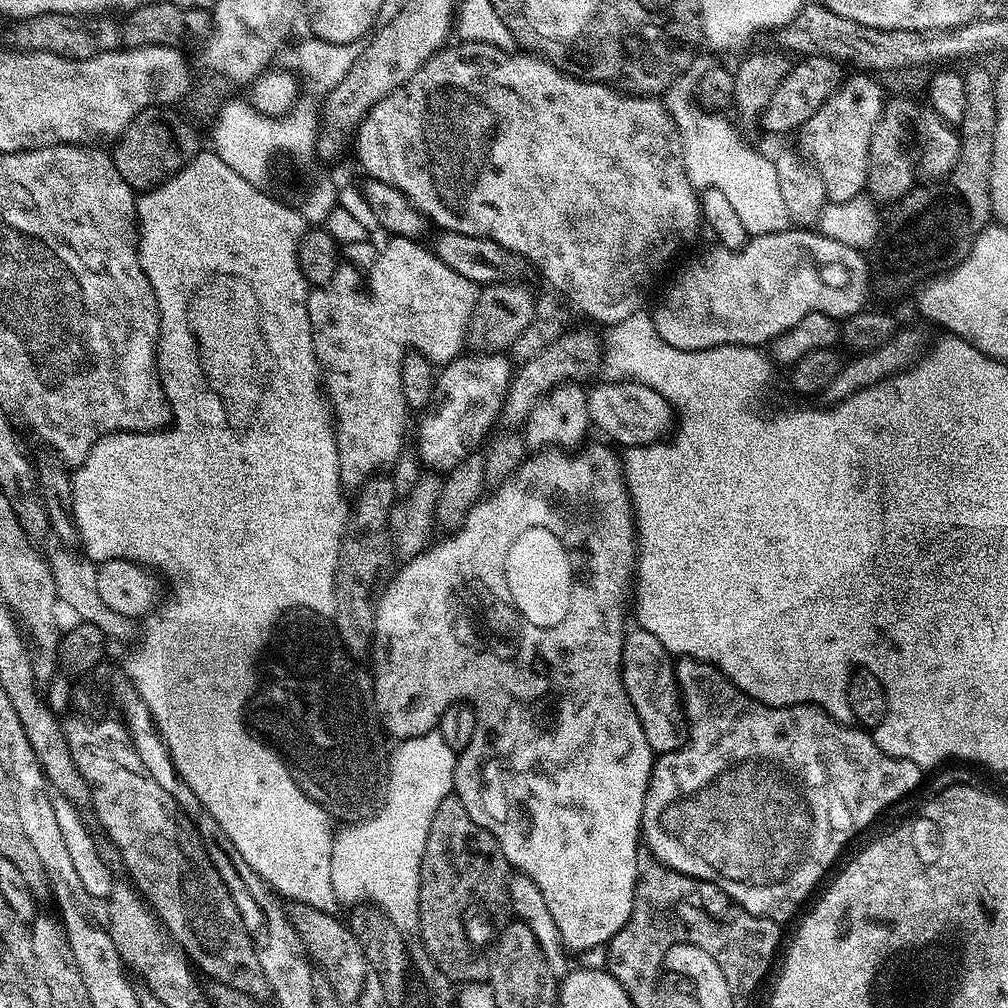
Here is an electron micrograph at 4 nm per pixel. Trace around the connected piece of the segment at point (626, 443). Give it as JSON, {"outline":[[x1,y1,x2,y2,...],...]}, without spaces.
{"outline":[[609,380,600,382,597,388,589,387,588,393,588,418,593,425,596,424,609,436,609,441,615,442,624,448,641,448,644,444,654,444,658,440,663,440,669,435,670,424,668,428,668,416,670,420,670,405,667,400,645,384,638,384,634,380]]}

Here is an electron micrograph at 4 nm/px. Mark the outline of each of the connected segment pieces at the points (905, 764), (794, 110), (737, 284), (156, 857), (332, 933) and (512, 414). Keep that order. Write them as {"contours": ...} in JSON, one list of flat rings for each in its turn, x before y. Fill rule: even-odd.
{"contours":[[[704,688,694,690,686,690,682,693,683,719,686,721,686,739,684,744,673,752,662,752,655,757,652,765,652,776,648,779,648,793,644,799,644,809,642,810,642,822,640,823,640,831,642,833,643,843,648,844,647,851,659,861,660,864,666,865,668,868,678,870,687,876,693,876,699,880,708,880,711,884,717,884,723,892,731,897,736,904,740,904,748,913,752,908,784,908,784,900,780,900,780,896,792,896,792,892,804,892,804,888,808,888,808,884,813,884,816,888,826,878,825,874,820,872,820,868,831,871,835,865,834,862,844,848,844,844,848,843,852,836,856,836,879,812,884,812,891,806,895,800,903,798,907,792,912,792,920,784,920,776,922,769,914,762,910,762,906,758,886,758,883,752,880,756,872,756,872,750,866,750,866,738,869,733,867,731,856,736,822,736,820,732,816,732,816,705,815,704,792,704,788,708,768,707,768,716,770,716,770,724,772,724,772,734,770,736,762,736,762,730,754,730,756,734,752,734,752,730,748,730,748,724,744,724,742,730,734,730,732,728,732,720,730,714,726,718,724,712,718,712,718,708,714,708,714,704,710,704,708,694,704,692],[844,764,880,764,880,768,844,768],[784,772,788,772,788,776,796,776,796,780,800,780,800,784,804,784,804,788,808,788,808,792,788,792,788,800,792,800,792,796,796,796,796,800,792,800,792,804,812,804,812,816,816,816,816,828,752,828,752,796,784,796],[724,880,744,880,744,884,724,884]],[[804,56,797,59,789,67,788,73,781,80,781,84,771,95,769,104,765,106,764,111,758,117,758,124,761,124,768,132,792,132,795,133,818,110,826,101,835,94,845,79,846,72,842,64,837,60,831,60,824,56]],[[792,226,783,232,774,234,762,234,746,240,745,244,739,249,728,249,721,246,708,248,701,256,696,256,676,277,672,280,672,285,664,292,664,304,660,304,656,309,651,309,651,316,655,319,656,329,662,338,670,346,678,350,706,350,707,348,717,348,727,344,750,344,753,346,764,346,774,340,781,333,789,331,791,327,798,325,800,319,805,318,806,314,821,312,833,318,847,318,855,312,865,311,868,300,868,284,870,288,870,264,866,259,865,253,858,248,851,248,834,238,822,235,818,230,805,230,800,226]],[[73,716,74,718,67,718,61,723,61,728,64,736,68,740,68,749,74,758,74,766,82,774,82,778,88,781,90,789,90,808,96,811,96,818,104,827,106,835,112,839,114,847,120,851,120,860,124,863,124,868,129,872,131,883,134,885,137,892,144,897,145,901,150,905,153,912,160,918,161,924,168,929,168,935,183,949,184,953,191,960,192,964,207,979,217,980,226,986,232,988,233,993,243,994,246,996,253,996,255,998,264,998,269,995,270,989,266,977,263,974,262,966,258,964,258,956,255,953,255,946,252,944,251,935,247,932,246,926,243,925,242,914,239,913,238,906,235,905,235,900,232,897,232,892,228,888,229,881,220,877,220,872,216,869,216,864,211,860,210,852,204,848,203,839,197,832,196,825,192,823,190,817,182,811,178,805,175,804,174,798,170,794,166,794,162,787,158,786,157,782,150,776,142,764,142,759,135,752,135,747,129,739,128,730,125,725,119,720,92,720,86,722,85,717]],[[295,903,289,909,289,918,295,926,301,940,305,944,306,951,310,958,325,972,338,980,344,975,346,970,362,976,362,988,358,990,358,998,364,1001,365,998,377,999,380,1002,384,1001,385,995,381,986,380,975,374,970,371,962,365,956,365,951,362,950,361,943,358,942,357,936,351,929,342,921,332,916,333,913,321,908,308,907,305,904]],[[580,328,569,330,563,336,559,336,546,350,534,354,524,364,519,365,513,371,512,381,508,387,508,393,504,399,504,405,500,411,499,423,505,429,516,430,528,420,529,414,538,406,538,402,550,390,554,390,559,384,569,382,588,382,592,375,599,373,602,368,602,340,598,335]]]}

